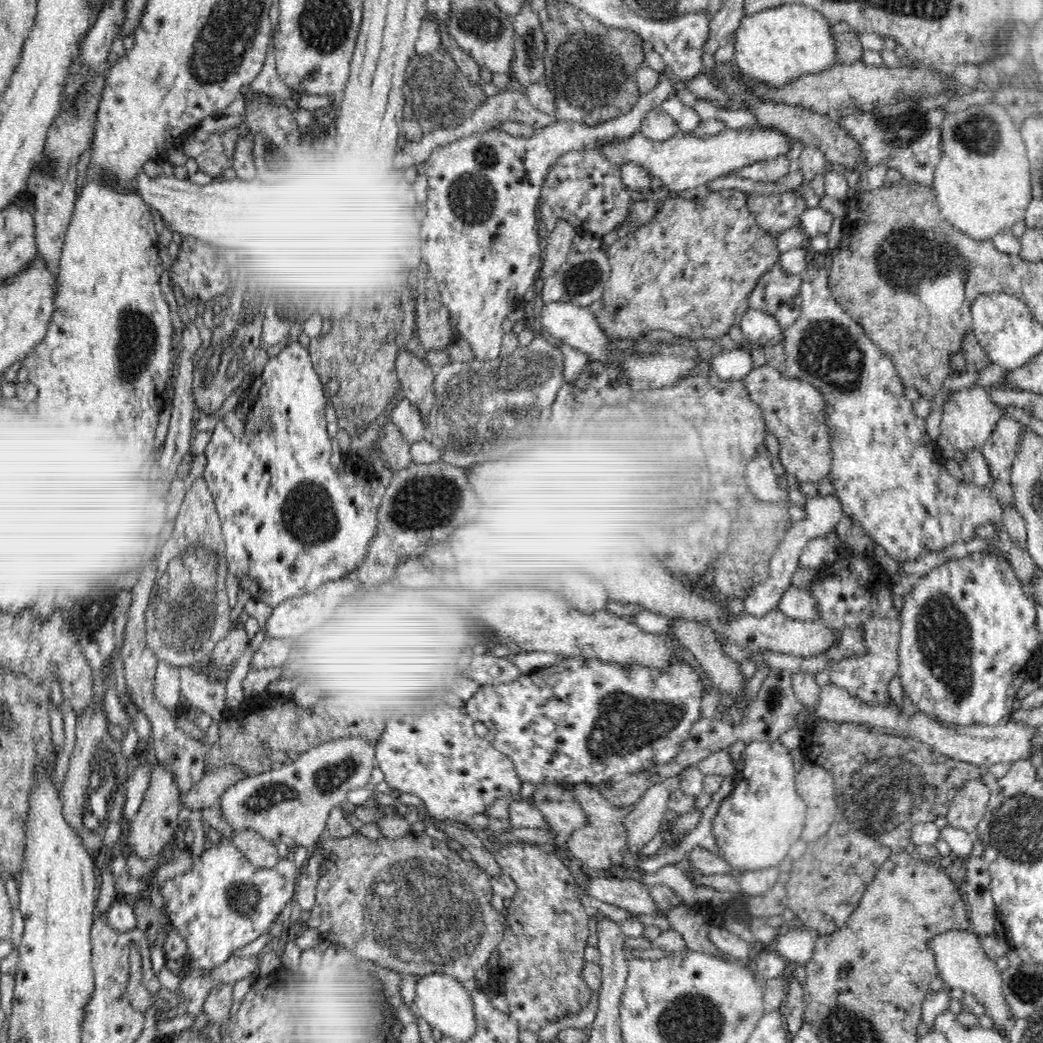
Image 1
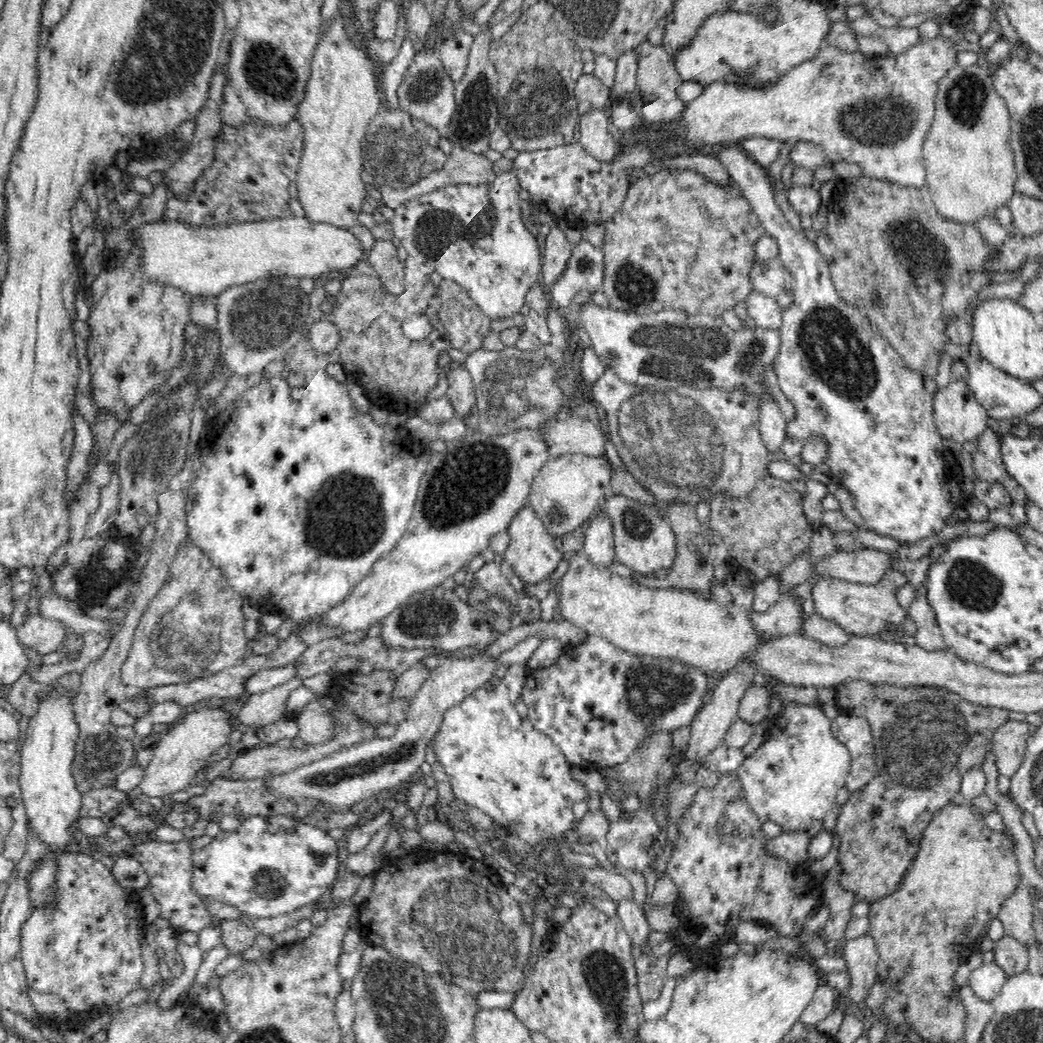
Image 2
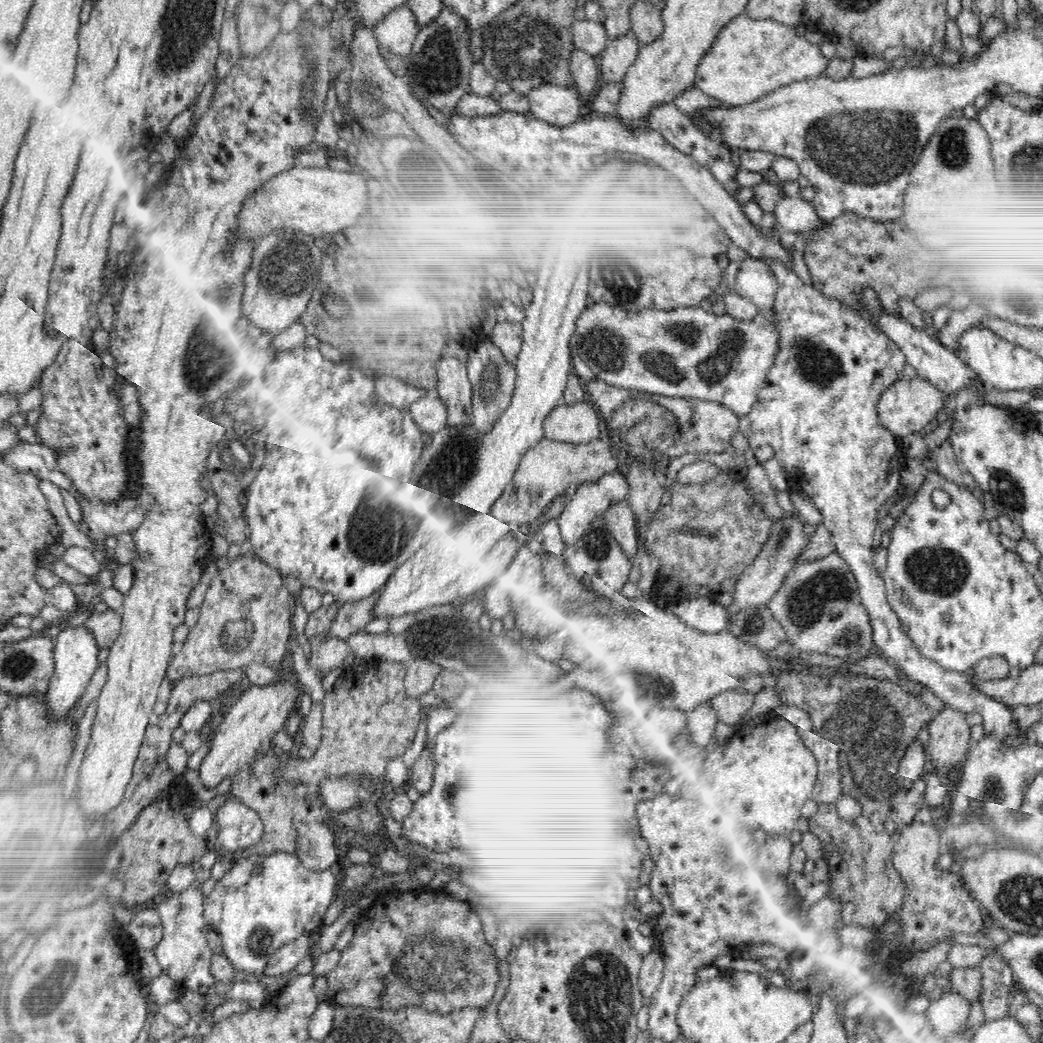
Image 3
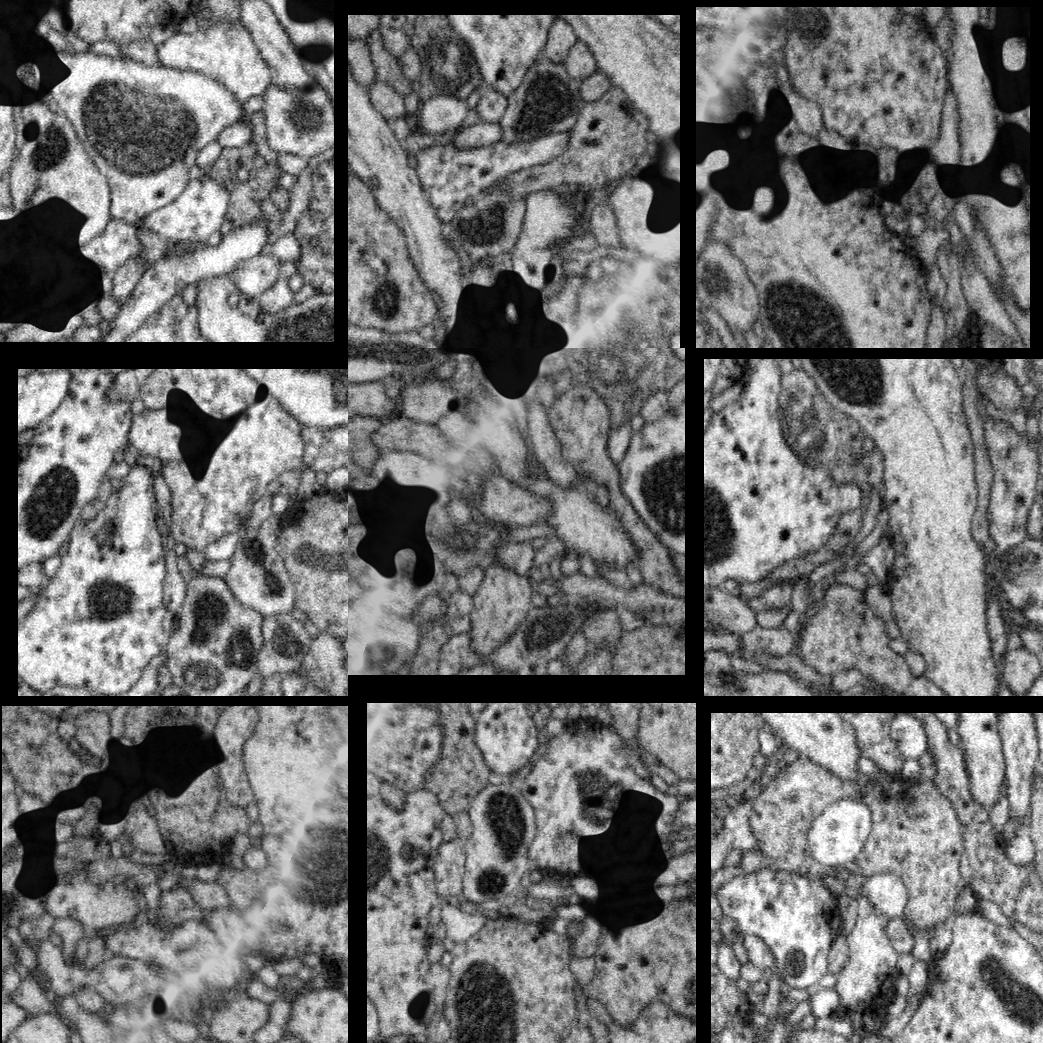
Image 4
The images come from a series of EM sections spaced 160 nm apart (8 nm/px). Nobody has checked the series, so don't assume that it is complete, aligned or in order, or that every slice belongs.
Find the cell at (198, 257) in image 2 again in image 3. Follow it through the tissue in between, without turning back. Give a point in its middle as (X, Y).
(317, 202)

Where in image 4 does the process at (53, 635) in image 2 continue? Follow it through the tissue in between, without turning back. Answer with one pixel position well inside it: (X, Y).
(1018, 666)

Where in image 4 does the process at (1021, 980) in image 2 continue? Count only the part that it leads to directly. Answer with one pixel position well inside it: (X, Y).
(41, 1039)

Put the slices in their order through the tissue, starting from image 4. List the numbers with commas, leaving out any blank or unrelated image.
4, 3, 2, 1

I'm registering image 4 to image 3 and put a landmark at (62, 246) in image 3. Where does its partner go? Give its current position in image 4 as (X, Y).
(964, 235)

